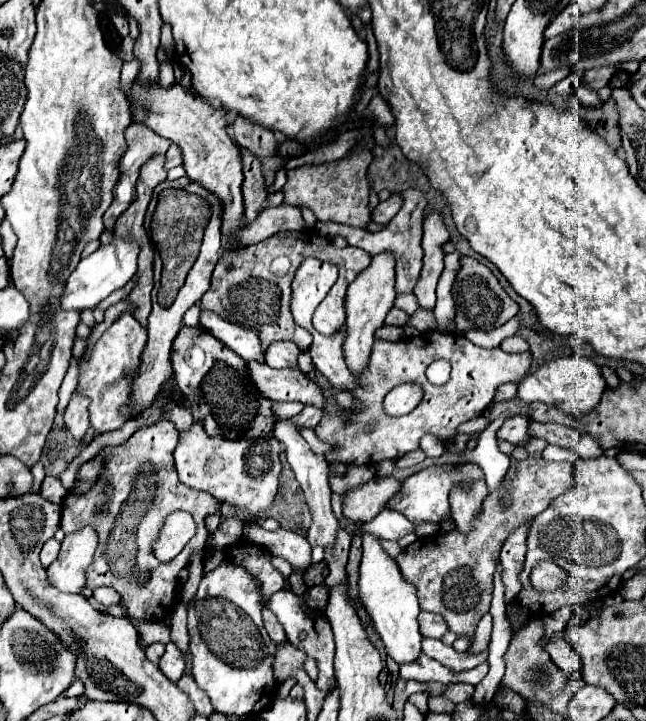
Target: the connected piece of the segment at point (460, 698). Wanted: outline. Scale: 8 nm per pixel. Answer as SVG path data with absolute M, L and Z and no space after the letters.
M453 685L453 687L447 687L441 695L453 703L459 704L471 699L474 690L475 686L473 685Z

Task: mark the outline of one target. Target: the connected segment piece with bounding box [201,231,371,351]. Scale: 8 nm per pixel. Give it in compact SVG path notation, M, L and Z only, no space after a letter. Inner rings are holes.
M293 231L293 233L277 233L269 239L241 247L235 251L225 251L213 271L213 281L209 291L201 297L201 309L213 311L229 323L247 327L255 331L261 339L261 347L267 349L273 341L293 341L303 351L311 347L312 336L299 325L295 325L291 309L289 309L289 283L299 267L299 261L305 257L319 257L331 261L339 267L339 279L333 285L327 299L315 311L315 329L323 335L333 335L345 325L345 291L347 285L357 277L361 269L365 269L371 261L371 255L357 249L345 247L337 249L327 237L317 235L315 231ZM233 265L229 271L227 267Z

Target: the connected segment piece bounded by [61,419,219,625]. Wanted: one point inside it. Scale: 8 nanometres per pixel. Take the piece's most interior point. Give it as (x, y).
(145, 487)

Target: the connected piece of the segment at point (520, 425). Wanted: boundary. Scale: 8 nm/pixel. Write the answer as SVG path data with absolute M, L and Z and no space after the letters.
M509 417L505 419L505 423L501 425L501 429L497 431L497 441L509 441L513 445L525 445L531 437L527 433L527 427L529 427L529 419L527 417Z

